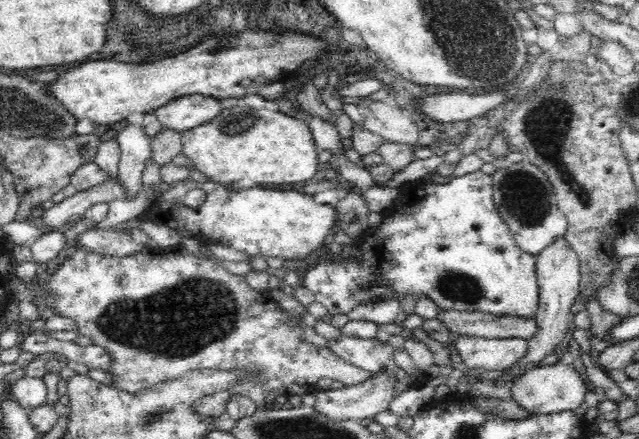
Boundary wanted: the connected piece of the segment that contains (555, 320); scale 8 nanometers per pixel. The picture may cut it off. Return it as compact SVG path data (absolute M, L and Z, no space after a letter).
M560 236L537 256L535 271L539 286L539 302L535 320L538 324L538 333L527 340L529 352L526 357L504 370L504 375L494 381L498 385L514 382L520 376L524 376L526 372L538 368L538 363L546 356L552 355L556 350L556 346L564 342L565 334L572 326L571 306L579 294L579 282L581 279L578 255L574 252L574 249L570 248L570 244L568 244L564 236Z

